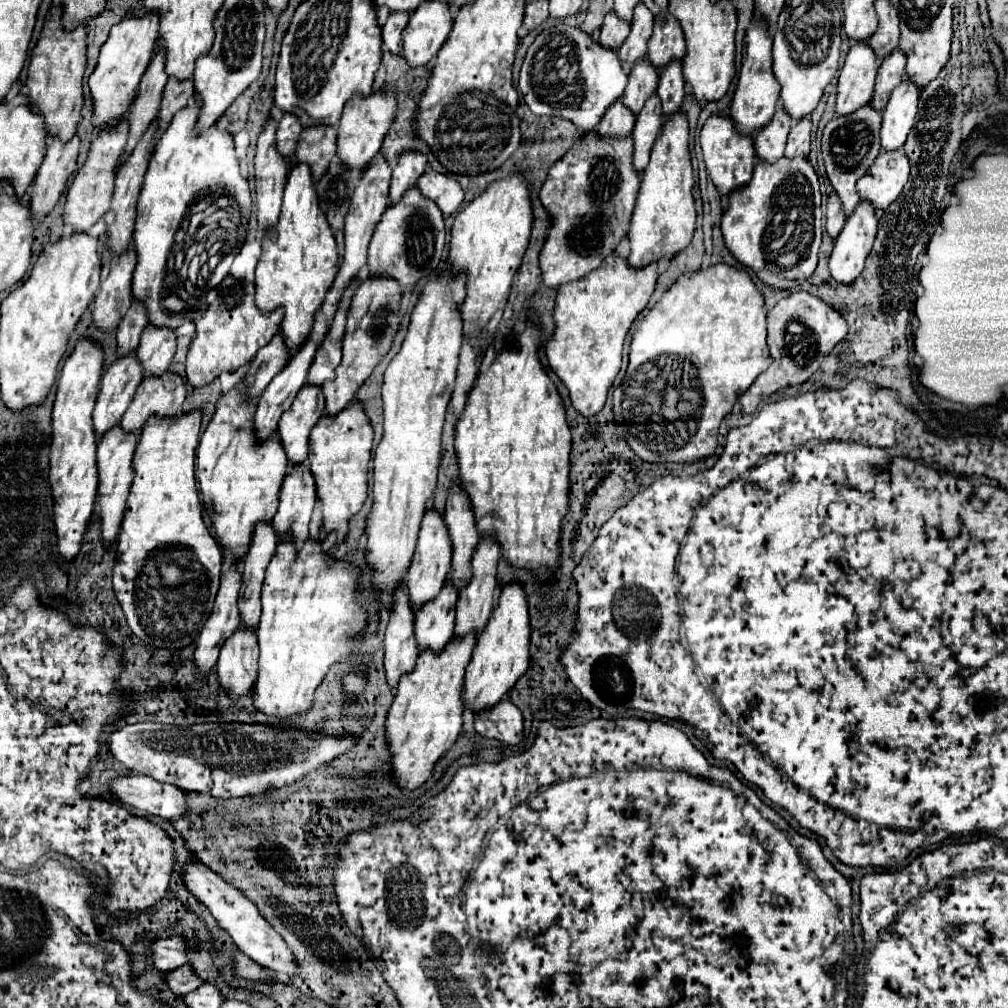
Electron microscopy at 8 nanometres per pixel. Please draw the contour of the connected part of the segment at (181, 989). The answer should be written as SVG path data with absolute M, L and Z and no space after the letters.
M183 965L183 967L167 973L165 981L167 981L167 987L175 995L185 995L185 993L197 989L203 983L203 979L199 979L199 975L189 965Z

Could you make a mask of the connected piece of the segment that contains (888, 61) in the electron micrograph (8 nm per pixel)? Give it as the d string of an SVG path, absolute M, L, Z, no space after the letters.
M895 51L891 57L885 57L879 71L877 71L877 81L875 81L875 95L871 101L871 107L877 111L883 111L891 91L905 79L905 55Z

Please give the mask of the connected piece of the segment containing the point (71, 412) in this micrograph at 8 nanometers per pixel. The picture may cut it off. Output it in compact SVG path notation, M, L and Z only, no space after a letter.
M81 339L73 355L65 361L57 385L57 397L53 405L53 435L49 451L49 485L53 495L55 533L59 555L73 561L79 555L85 529L93 517L97 499L97 437L93 431L91 413L97 399L97 387L103 369L103 351L91 341Z

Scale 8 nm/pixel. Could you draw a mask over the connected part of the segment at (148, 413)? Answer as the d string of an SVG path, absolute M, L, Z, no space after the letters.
M167 371L163 377L143 379L121 419L125 433L139 433L149 417L175 417L185 401L185 383L179 375Z

